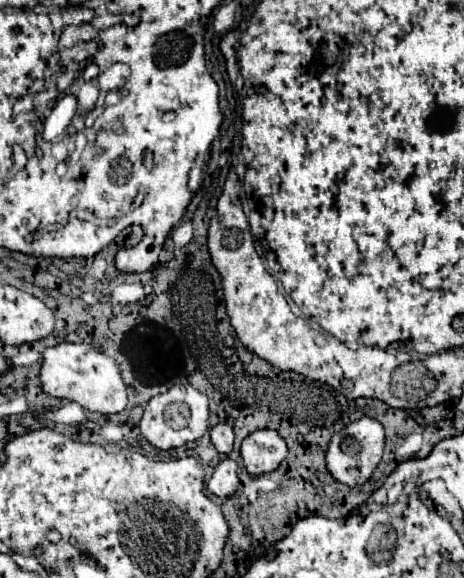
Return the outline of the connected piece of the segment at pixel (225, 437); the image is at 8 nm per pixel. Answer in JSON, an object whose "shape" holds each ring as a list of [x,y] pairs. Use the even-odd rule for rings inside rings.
{"shape":[[[219,422],[219,424],[215,424],[211,428],[211,442],[221,454],[229,454],[231,452],[233,440],[235,440],[235,436],[233,436],[233,428],[229,424]]]}

